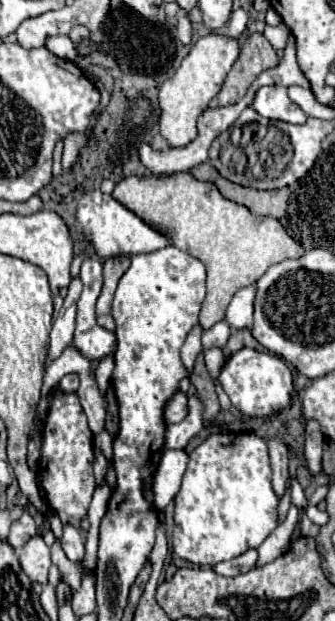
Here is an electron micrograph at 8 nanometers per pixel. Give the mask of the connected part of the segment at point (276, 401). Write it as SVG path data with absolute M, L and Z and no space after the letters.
M240 349L236 355L232 355L222 367L220 383L232 405L248 417L266 417L282 407L288 407L294 391L292 369L280 357L254 349Z

